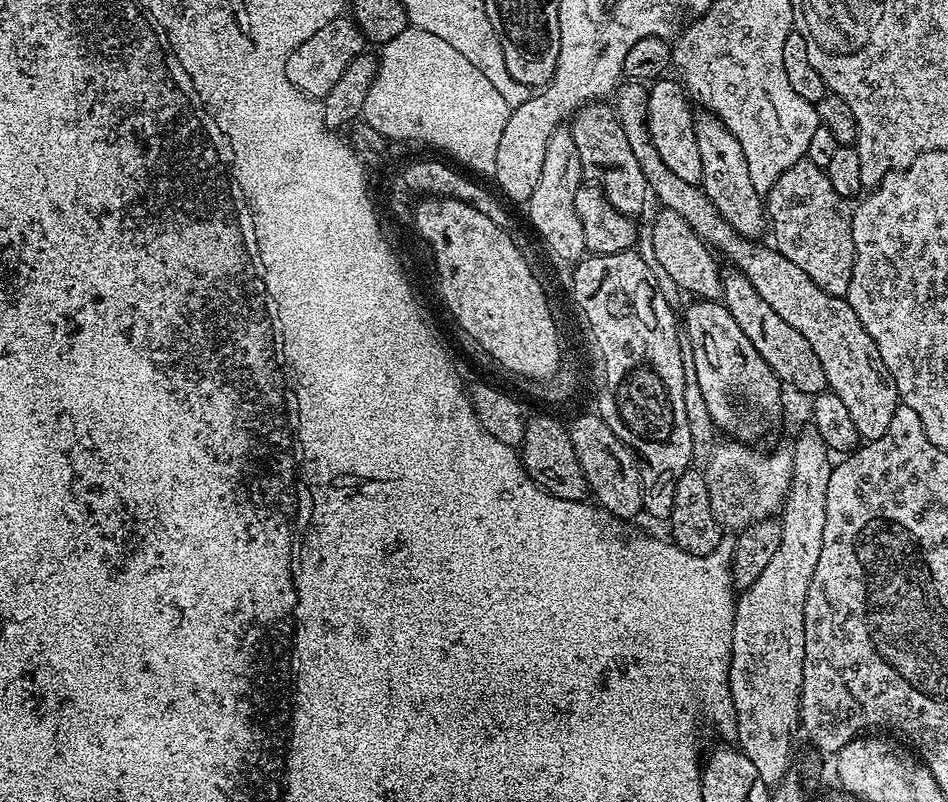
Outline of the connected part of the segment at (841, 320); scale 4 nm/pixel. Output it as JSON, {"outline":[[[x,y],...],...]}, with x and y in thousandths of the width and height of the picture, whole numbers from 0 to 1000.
{"outline":[[[655,103],[648,116],[648,138],[660,172],[665,177],[665,187],[669,187],[669,197],[673,197],[673,207],[677,207],[677,217],[684,228],[685,241],[691,248],[692,244],[696,248],[695,258],[711,262],[711,267],[724,272],[724,277],[730,283],[732,292],[736,292],[738,298],[758,315],[761,320],[764,318],[772,328],[769,330],[775,332],[787,347],[791,347],[791,354],[795,357],[795,362],[800,362],[800,367],[804,367],[805,374],[828,401],[833,401],[833,406],[838,406],[838,411],[842,411],[842,416],[846,416],[846,421],[850,421],[850,426],[854,426],[859,441],[863,441],[863,451],[867,451],[867,461],[871,461],[873,484],[880,491],[884,491],[884,496],[888,496],[889,504],[892,505],[892,512],[897,515],[897,522],[901,526],[901,536],[905,536],[908,550],[915,551],[922,546],[930,546],[930,541],[935,541],[936,534],[939,532],[939,521],[943,521],[943,511],[947,502],[943,471],[939,466],[939,461],[935,461],[935,456],[930,451],[930,441],[926,441],[926,431],[922,431],[922,421],[918,421],[918,416],[914,416],[914,406],[909,406],[909,401],[905,401],[905,392],[901,392],[893,373],[880,367],[871,367],[871,362],[867,362],[859,352],[854,352],[852,343],[843,332],[838,332],[838,327],[833,327],[833,322],[820,314],[818,308],[810,305],[809,309],[802,299],[789,299],[783,292],[778,292],[778,287],[774,287],[774,282],[770,282],[770,277],[766,277],[757,267],[757,262],[749,252],[749,247],[738,229],[724,227],[724,222],[711,217],[711,212],[707,212],[707,207],[703,207],[703,202],[698,202],[694,187],[690,187],[690,177],[686,177],[684,116],[678,103]]]}

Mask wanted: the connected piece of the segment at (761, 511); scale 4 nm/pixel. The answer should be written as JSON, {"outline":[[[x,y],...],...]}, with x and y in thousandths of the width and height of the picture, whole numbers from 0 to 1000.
{"outline":[[[788,551],[768,552],[772,554],[759,554],[752,561],[741,587],[745,611],[749,611],[749,636],[756,653],[765,660],[782,661],[801,648],[818,645],[824,637],[835,600],[835,561],[828,556],[815,564],[801,564],[801,557]]]}

